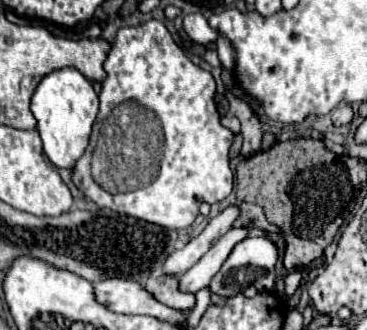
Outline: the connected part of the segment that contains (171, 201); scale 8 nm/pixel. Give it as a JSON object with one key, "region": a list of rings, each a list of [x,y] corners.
{"region":[[[158,20],[120,28],[104,60],[104,70],[106,78],[102,80],[100,108],[114,108],[120,102],[134,98],[142,106],[154,110],[162,120],[166,150],[160,162],[160,176],[146,188],[126,194],[110,194],[90,176],[90,150],[72,168],[74,184],[100,208],[110,208],[118,214],[134,216],[168,230],[188,228],[198,216],[200,202],[222,202],[230,196],[230,182],[234,182],[234,174],[228,164],[228,150],[234,134],[220,124],[214,102],[216,82],[212,74],[192,64],[174,44],[166,26]]]}

